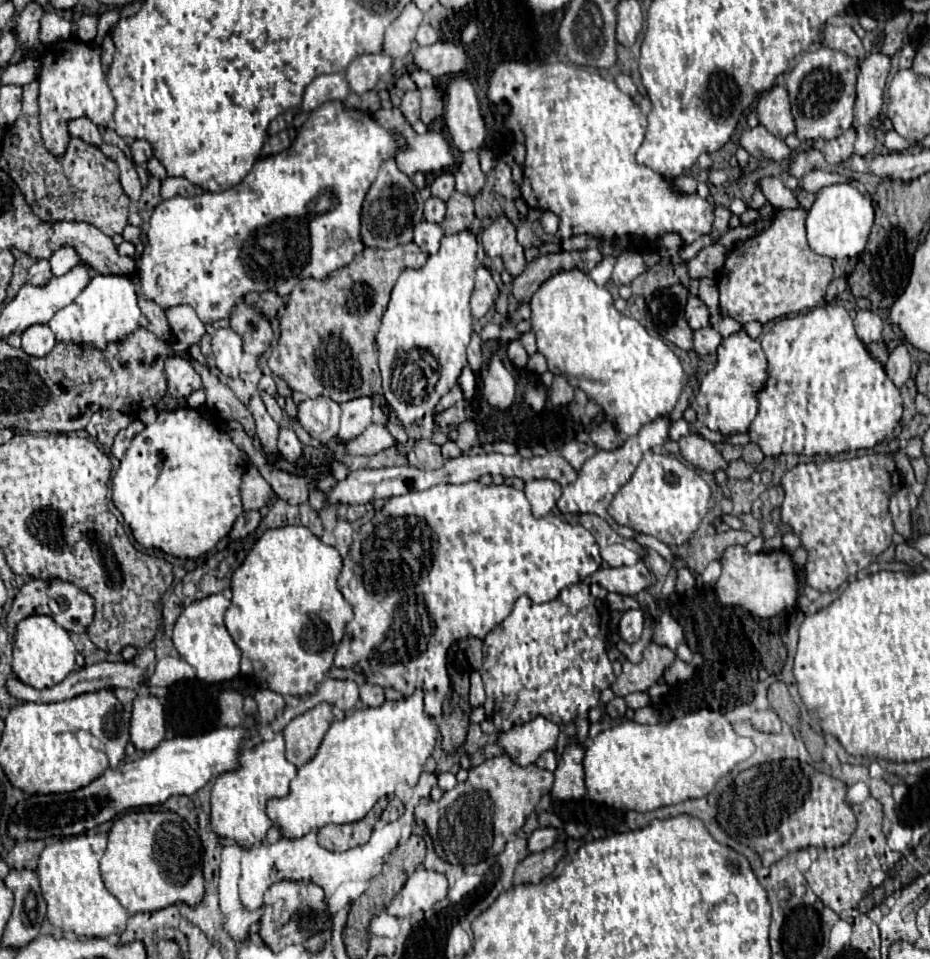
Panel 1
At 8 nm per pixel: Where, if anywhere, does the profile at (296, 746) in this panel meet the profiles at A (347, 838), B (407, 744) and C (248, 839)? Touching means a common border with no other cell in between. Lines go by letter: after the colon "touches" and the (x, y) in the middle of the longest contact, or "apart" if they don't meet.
A: apart
B: touches (317, 748)
C: touches (284, 752)

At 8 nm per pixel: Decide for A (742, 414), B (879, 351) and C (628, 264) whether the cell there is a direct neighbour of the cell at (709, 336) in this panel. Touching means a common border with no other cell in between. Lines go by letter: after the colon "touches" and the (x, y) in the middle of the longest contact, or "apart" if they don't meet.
A: touches (718, 347)
B: apart
C: apart

